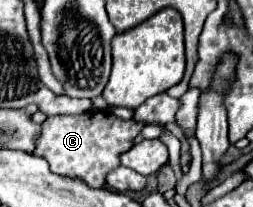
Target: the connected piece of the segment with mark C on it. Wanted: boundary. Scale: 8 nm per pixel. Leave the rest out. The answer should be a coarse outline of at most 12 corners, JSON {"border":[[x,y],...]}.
{"border":[[108,111],[52,115],[34,155],[104,187],[144,125]]}

